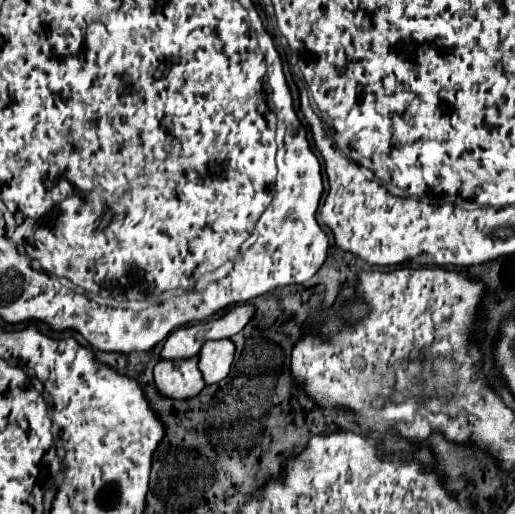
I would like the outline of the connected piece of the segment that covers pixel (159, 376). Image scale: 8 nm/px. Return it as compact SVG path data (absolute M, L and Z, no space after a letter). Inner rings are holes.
M197 356L187 360L159 360L153 376L159 392L175 400L197 396L205 386L205 380L197 366Z

